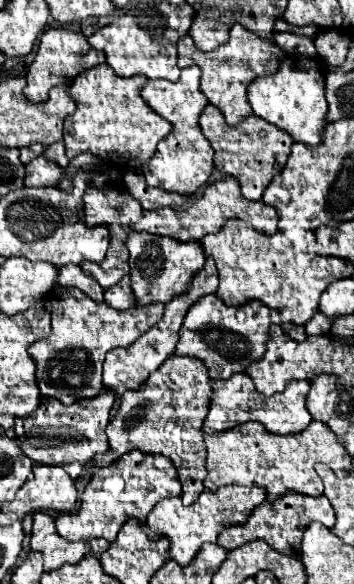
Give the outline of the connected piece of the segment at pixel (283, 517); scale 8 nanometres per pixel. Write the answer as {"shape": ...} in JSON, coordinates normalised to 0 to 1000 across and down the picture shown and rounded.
{"shape":[[[819,842],[797,853],[785,853],[774,863],[763,863],[757,856],[740,860],[729,870],[718,870],[718,877],[706,880],[706,890],[684,901],[684,904],[638,904],[638,911],[627,911],[627,918],[616,918],[616,935],[650,942],[678,938],[684,932],[712,925],[746,925],[757,928],[763,938],[774,938],[780,945],[814,949],[814,952],[847,952],[847,928],[853,928],[853,914],[859,908],[876,901],[876,894],[910,894],[924,904],[944,901],[944,873],[932,866],[932,860],[921,856],[921,849],[853,849],[836,842]]]}

